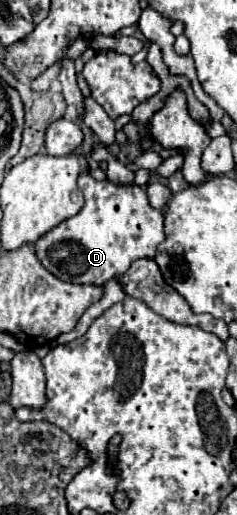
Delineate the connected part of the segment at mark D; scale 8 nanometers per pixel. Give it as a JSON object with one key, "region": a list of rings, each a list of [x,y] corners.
{"region":[[[82,173],[78,177],[78,189],[84,195],[82,211],[62,221],[58,227],[54,227],[44,237],[40,237],[34,245],[36,257],[54,277],[70,283],[82,283],[82,285],[104,285],[112,277],[126,273],[132,261],[156,255],[156,247],[164,241],[164,215],[162,211],[156,211],[150,207],[146,191],[142,187],[114,185],[108,179],[94,181],[88,173]]]}

